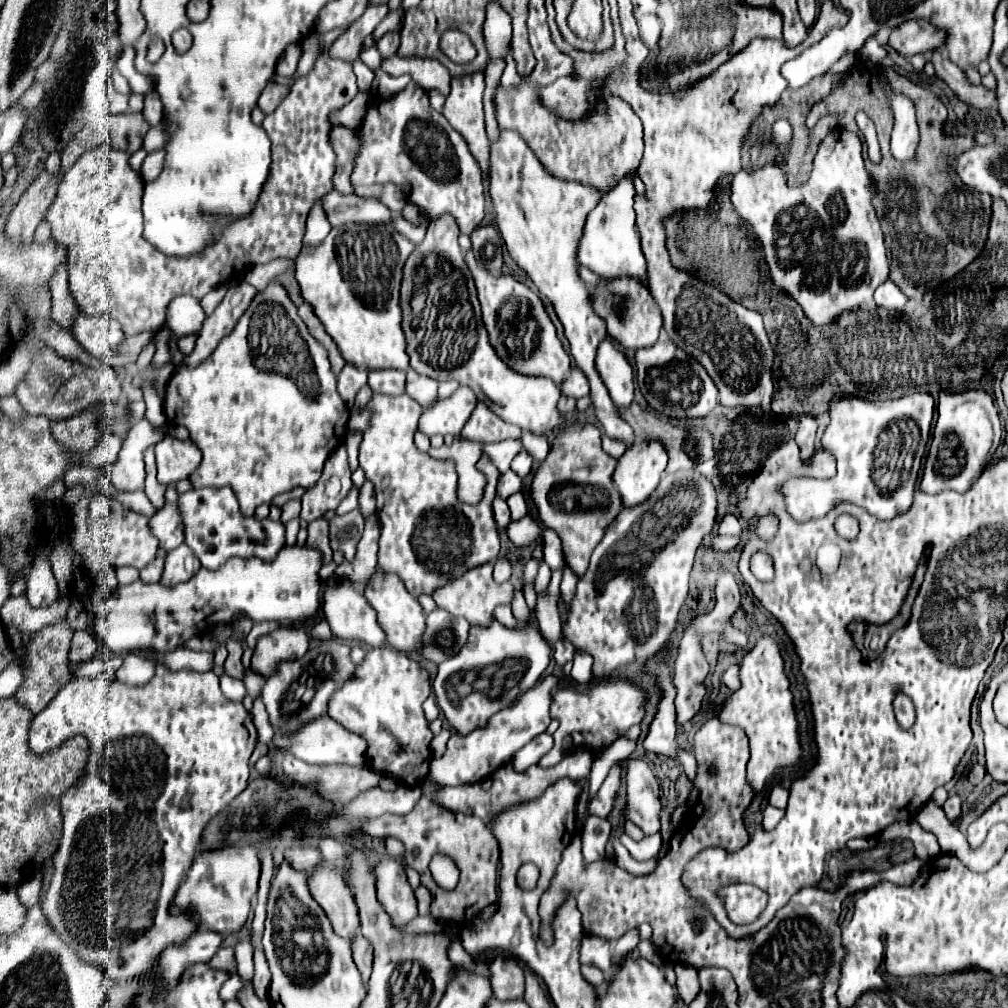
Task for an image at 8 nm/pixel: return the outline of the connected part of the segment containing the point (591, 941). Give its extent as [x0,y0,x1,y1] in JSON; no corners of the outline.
[580,935,610,975]

